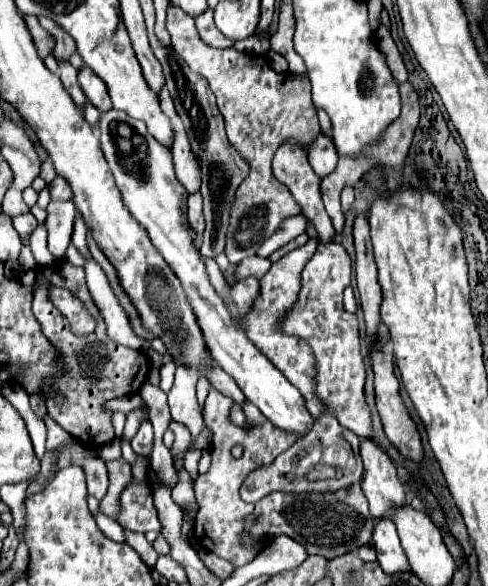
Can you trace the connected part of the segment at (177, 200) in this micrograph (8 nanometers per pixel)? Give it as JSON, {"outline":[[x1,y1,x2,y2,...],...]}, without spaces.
{"outline":[[120,110,106,112,98,122,98,134,104,158,114,174,116,186,122,194,126,208,138,220,138,224,148,232,150,242,162,254,166,264,174,270,182,288,186,290,186,300,190,302,194,316,198,318,198,326,202,330,208,352,214,362,228,372,244,396,260,408,260,412,278,428,298,434,298,438,306,436,312,428,314,418,304,406,302,394,284,378,284,374,246,338,238,326,234,326,230,312,226,310,222,298,218,298,216,290,210,286,206,266,198,252,196,242,190,236,184,218,184,188,176,180,172,154,158,144,146,130,142,120,130,118]]}

